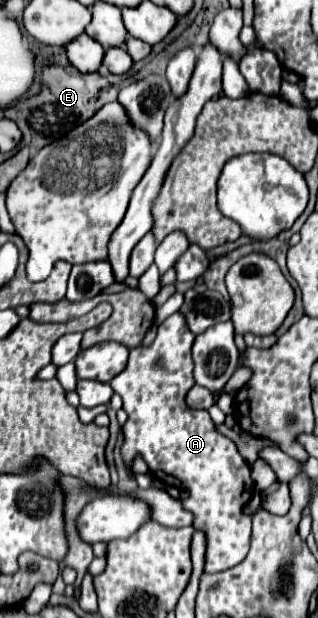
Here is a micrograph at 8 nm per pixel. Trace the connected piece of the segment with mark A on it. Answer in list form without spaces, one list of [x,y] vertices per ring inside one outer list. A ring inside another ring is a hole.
[[[178,312],[166,318],[158,326],[156,340],[150,346],[140,346],[130,350],[128,366],[120,372],[112,382],[112,390],[120,394],[124,402],[124,410],[128,414],[126,424],[122,426],[124,444],[122,456],[128,466],[132,466],[132,458],[140,454],[150,472],[166,486],[176,486],[180,490],[188,490],[190,496],[184,500],[186,510],[194,512],[194,528],[202,528],[208,536],[208,550],[206,550],[206,572],[224,572],[246,558],[250,548],[250,534],[252,534],[252,518],[242,514],[242,508],[250,502],[254,492],[254,480],[250,478],[250,466],[238,454],[236,444],[220,434],[208,416],[206,410],[192,410],[186,406],[186,394],[194,386],[194,362],[192,362],[192,344],[194,334],[190,332],[186,318]]]

